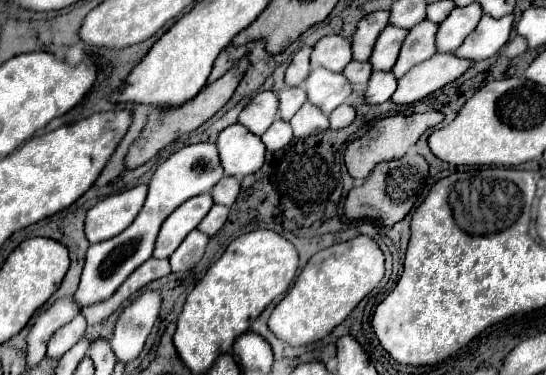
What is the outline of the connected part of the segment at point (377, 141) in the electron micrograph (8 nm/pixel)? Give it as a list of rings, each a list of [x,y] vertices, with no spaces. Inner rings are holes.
[[[424,112],[424,114],[410,114],[410,116],[396,114],[396,116],[388,116],[388,118],[378,120],[362,138],[348,142],[346,152],[344,152],[344,162],[346,162],[350,176],[352,178],[366,178],[378,162],[402,158],[406,154],[406,150],[416,144],[416,140],[422,136],[424,130],[440,124],[442,120],[444,120],[444,116],[440,112]]]

